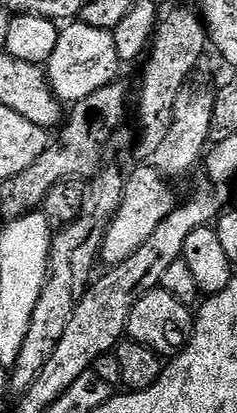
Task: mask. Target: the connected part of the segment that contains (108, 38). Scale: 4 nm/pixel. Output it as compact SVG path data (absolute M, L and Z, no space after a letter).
M74 21L59 30L56 48L46 64L46 72L57 98L64 103L75 103L113 82L118 77L120 66L113 32L92 29L87 23Z

